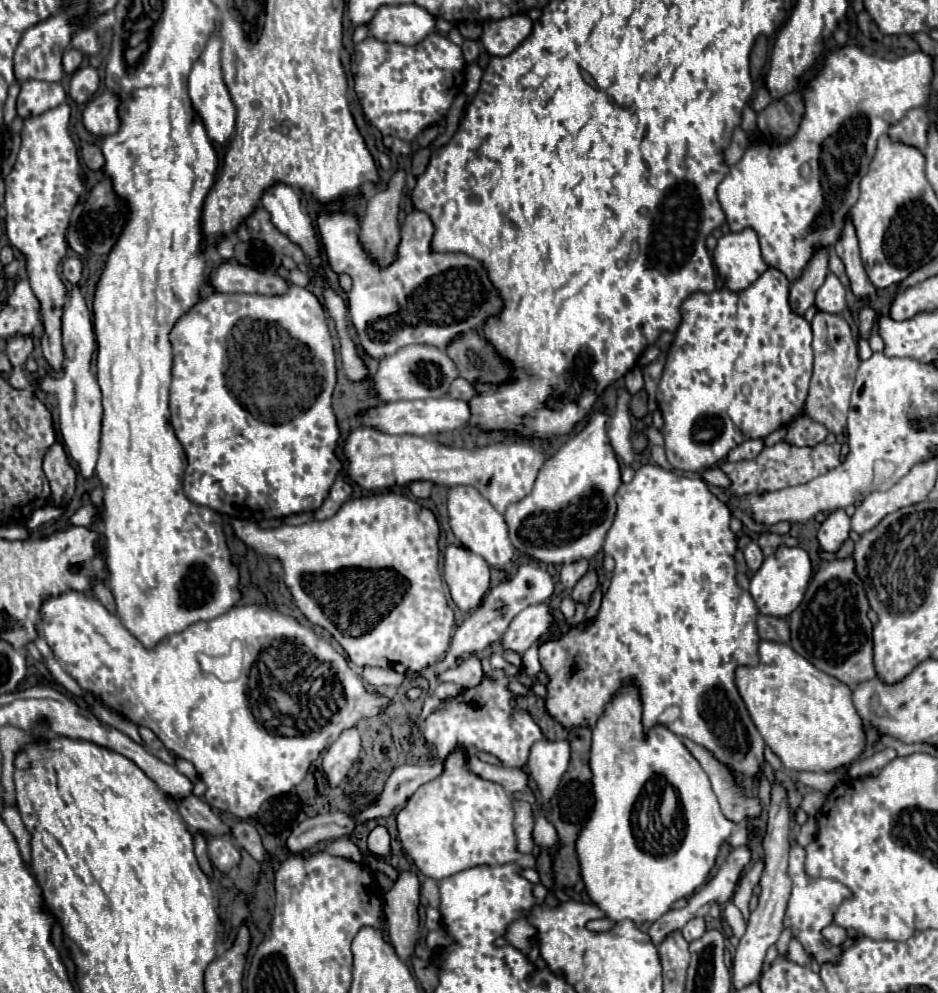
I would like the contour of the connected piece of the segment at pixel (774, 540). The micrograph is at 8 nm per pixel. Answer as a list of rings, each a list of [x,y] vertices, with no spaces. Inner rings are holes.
[[[760,535],[758,545],[760,545],[764,557],[768,557],[770,553],[776,553],[776,549],[782,545],[782,537],[780,535]]]

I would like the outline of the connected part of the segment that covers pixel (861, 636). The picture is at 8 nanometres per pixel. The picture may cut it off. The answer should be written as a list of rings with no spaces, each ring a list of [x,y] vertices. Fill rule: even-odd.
[[[846,557],[846,559],[822,561],[818,573],[808,585],[802,603],[798,605],[798,611],[794,611],[794,615],[790,615],[788,619],[792,629],[792,649],[804,659],[808,659],[816,669],[836,677],[848,687],[872,679],[876,675],[876,669],[874,669],[874,653],[872,653],[872,623],[868,619],[868,611],[870,611],[870,603],[866,599],[864,583],[854,569],[854,559]]]

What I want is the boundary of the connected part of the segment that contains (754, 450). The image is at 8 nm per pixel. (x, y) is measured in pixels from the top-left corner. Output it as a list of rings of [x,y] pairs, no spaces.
[[[750,439],[746,443],[740,443],[734,447],[728,455],[728,461],[742,461],[742,459],[754,459],[764,449],[764,443],[760,439]]]

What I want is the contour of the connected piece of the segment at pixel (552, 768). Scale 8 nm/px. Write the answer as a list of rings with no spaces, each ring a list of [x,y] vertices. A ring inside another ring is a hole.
[[[570,739],[534,743],[530,749],[528,771],[540,789],[540,803],[550,809],[550,799],[558,791],[560,779],[570,763]]]

